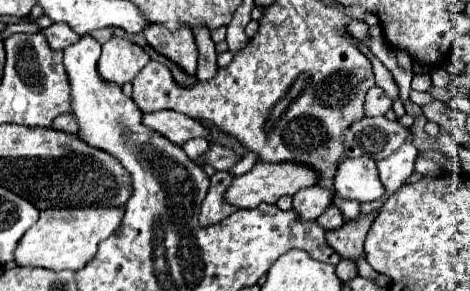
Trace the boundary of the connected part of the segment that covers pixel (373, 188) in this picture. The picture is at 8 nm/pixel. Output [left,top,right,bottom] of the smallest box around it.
[335,157,383,203]

